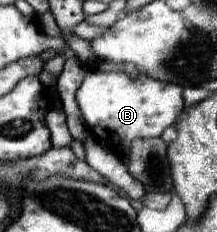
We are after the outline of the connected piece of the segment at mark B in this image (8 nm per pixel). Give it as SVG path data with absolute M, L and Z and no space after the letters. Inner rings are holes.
M88 71L84 83L76 91L76 101L90 131L100 141L114 143L124 153L130 151L132 139L162 135L168 125L176 123L178 115L184 109L180 85L164 83L144 73L140 73L138 79L130 79L122 71Z

